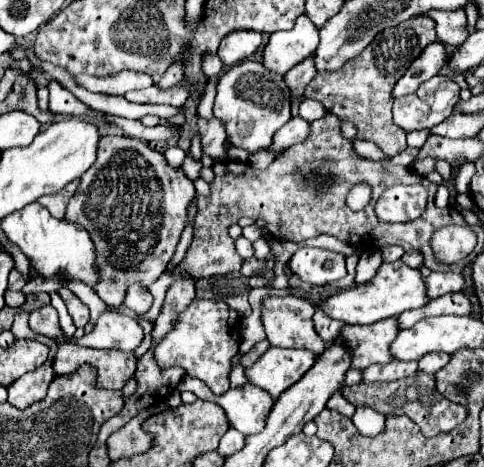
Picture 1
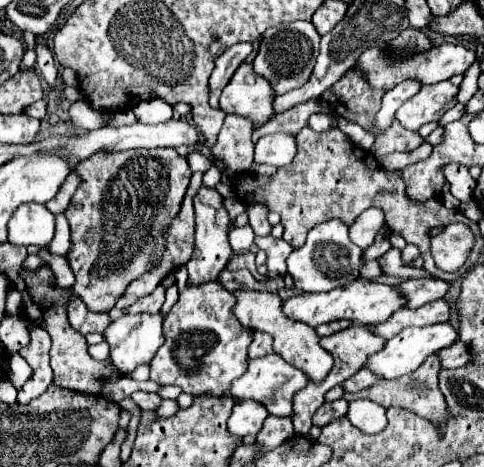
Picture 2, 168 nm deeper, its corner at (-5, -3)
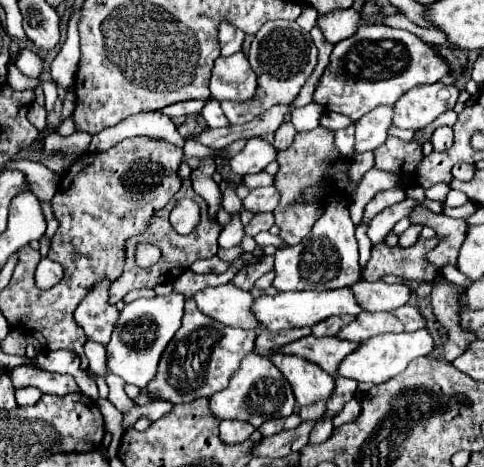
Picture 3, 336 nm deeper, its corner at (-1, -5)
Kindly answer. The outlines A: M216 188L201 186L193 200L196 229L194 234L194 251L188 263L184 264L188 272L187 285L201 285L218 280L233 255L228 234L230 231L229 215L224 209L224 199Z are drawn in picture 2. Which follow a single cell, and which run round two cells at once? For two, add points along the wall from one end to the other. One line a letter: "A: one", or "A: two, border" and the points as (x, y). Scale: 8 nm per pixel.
A: one

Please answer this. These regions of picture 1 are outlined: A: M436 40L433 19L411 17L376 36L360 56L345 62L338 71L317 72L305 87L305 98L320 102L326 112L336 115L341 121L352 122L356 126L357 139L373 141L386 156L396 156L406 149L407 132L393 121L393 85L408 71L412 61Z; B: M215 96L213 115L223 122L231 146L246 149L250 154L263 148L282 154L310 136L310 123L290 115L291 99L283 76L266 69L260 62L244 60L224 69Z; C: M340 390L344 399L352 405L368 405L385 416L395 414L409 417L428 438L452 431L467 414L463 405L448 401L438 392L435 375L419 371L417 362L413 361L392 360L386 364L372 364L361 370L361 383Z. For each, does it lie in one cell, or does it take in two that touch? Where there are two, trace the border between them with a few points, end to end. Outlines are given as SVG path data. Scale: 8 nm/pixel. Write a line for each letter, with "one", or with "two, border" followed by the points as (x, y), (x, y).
A: one
B: two, border (291, 118), (272, 134), (268, 149)
C: two, border (418, 370), (408, 376), (391, 381), (361, 382)

